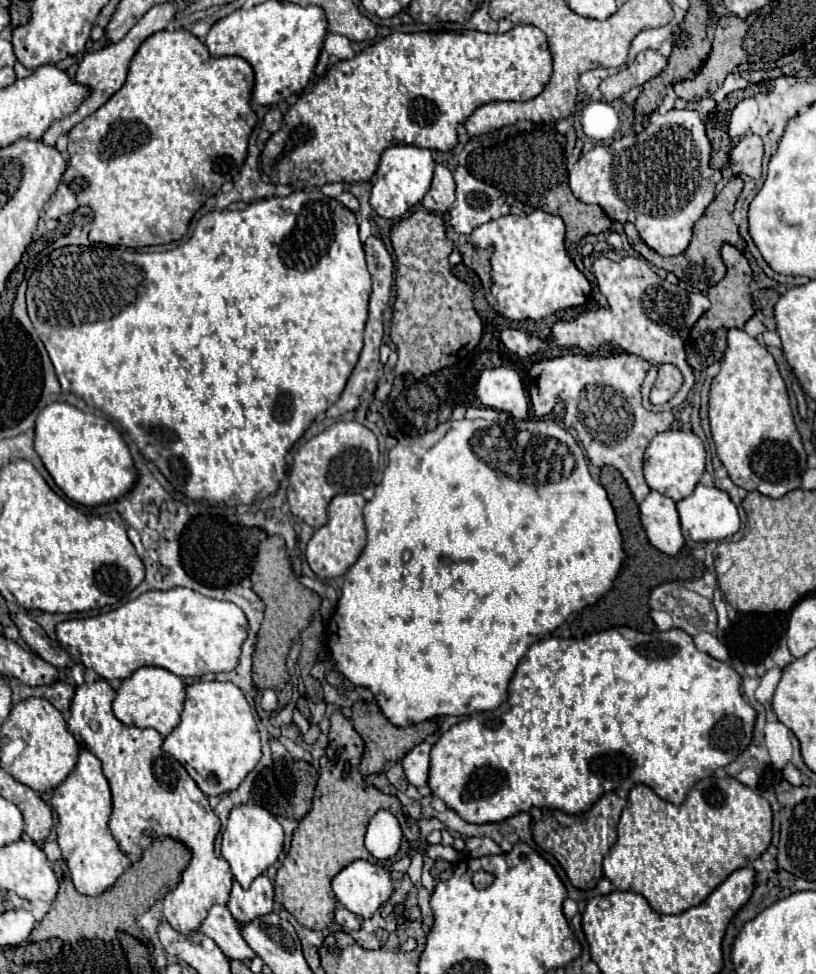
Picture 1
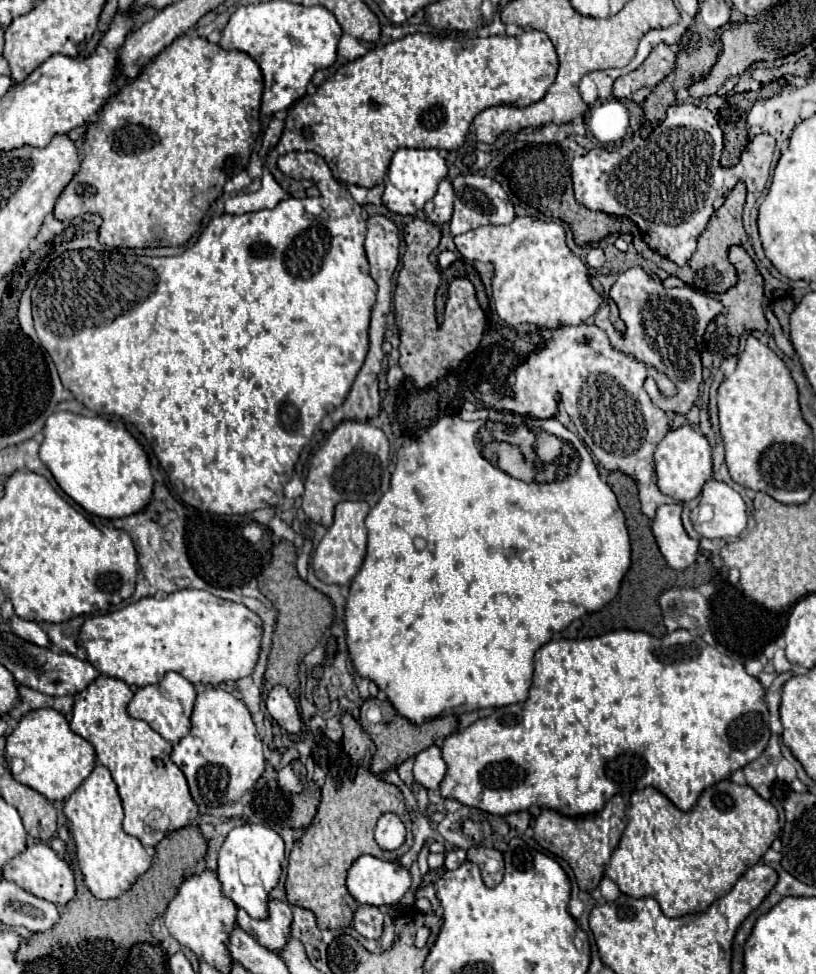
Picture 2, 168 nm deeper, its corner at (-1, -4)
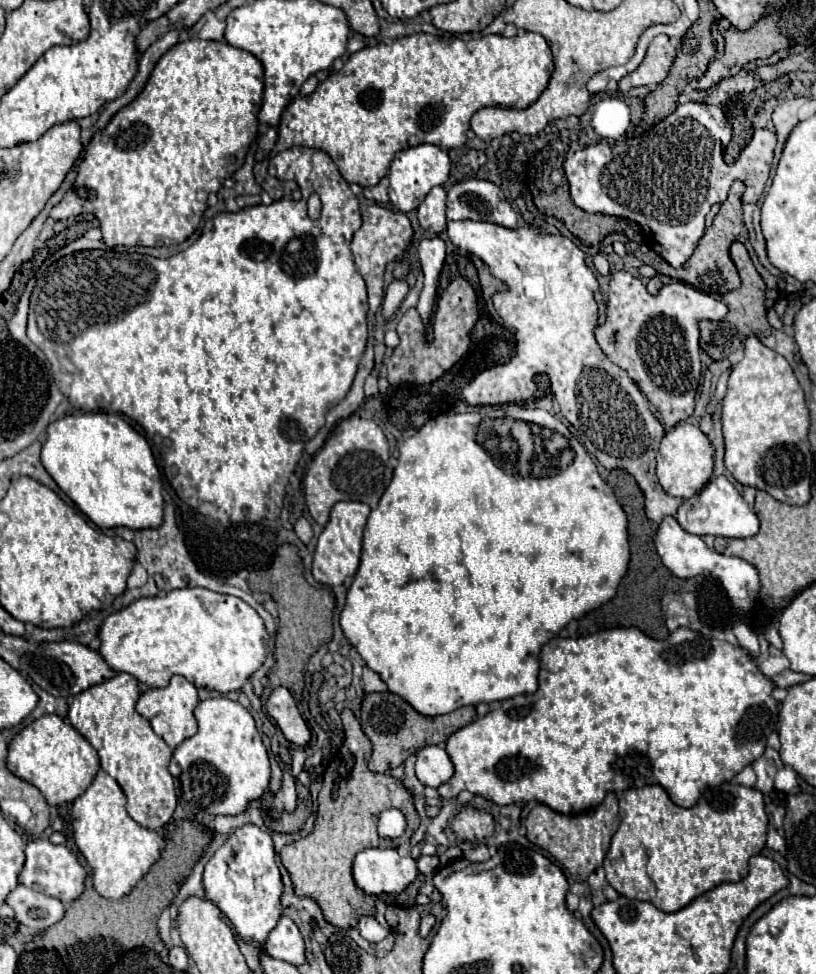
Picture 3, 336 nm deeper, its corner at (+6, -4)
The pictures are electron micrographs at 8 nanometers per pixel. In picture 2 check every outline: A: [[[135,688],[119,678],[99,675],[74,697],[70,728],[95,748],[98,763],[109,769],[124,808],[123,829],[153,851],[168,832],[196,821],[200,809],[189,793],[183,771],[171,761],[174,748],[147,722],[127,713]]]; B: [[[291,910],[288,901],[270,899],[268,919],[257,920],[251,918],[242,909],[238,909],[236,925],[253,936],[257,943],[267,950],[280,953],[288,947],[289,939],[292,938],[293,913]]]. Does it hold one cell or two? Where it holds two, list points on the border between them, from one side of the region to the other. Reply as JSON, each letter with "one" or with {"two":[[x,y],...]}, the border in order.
{"A":"one","B":"one"}

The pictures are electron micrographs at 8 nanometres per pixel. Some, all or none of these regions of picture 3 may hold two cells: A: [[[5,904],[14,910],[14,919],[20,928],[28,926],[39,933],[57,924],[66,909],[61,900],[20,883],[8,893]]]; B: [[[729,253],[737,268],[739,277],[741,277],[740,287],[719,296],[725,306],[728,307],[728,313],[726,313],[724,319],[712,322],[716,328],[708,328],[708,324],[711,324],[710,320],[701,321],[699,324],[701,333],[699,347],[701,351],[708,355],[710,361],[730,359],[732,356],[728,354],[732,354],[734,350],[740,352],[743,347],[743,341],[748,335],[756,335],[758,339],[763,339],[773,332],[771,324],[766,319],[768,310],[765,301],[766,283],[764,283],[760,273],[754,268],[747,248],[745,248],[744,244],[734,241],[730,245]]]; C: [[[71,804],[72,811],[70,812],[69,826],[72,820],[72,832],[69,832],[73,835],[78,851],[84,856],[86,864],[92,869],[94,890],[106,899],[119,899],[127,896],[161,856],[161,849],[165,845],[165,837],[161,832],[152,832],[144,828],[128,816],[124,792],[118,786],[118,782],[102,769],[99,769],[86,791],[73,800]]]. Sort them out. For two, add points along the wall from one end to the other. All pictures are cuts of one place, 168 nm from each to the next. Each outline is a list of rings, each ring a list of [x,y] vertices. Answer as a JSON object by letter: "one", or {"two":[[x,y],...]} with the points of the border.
{"A":"one","B":"one","C":"one"}

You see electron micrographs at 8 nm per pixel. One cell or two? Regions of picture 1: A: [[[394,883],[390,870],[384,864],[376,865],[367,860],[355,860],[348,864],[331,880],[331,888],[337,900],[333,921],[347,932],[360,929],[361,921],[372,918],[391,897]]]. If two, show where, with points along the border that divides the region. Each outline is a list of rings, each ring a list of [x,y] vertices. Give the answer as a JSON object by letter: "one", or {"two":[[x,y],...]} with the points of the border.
{"A":{"two":[[337,904],[339,903],[348,909],[360,921]]}}

